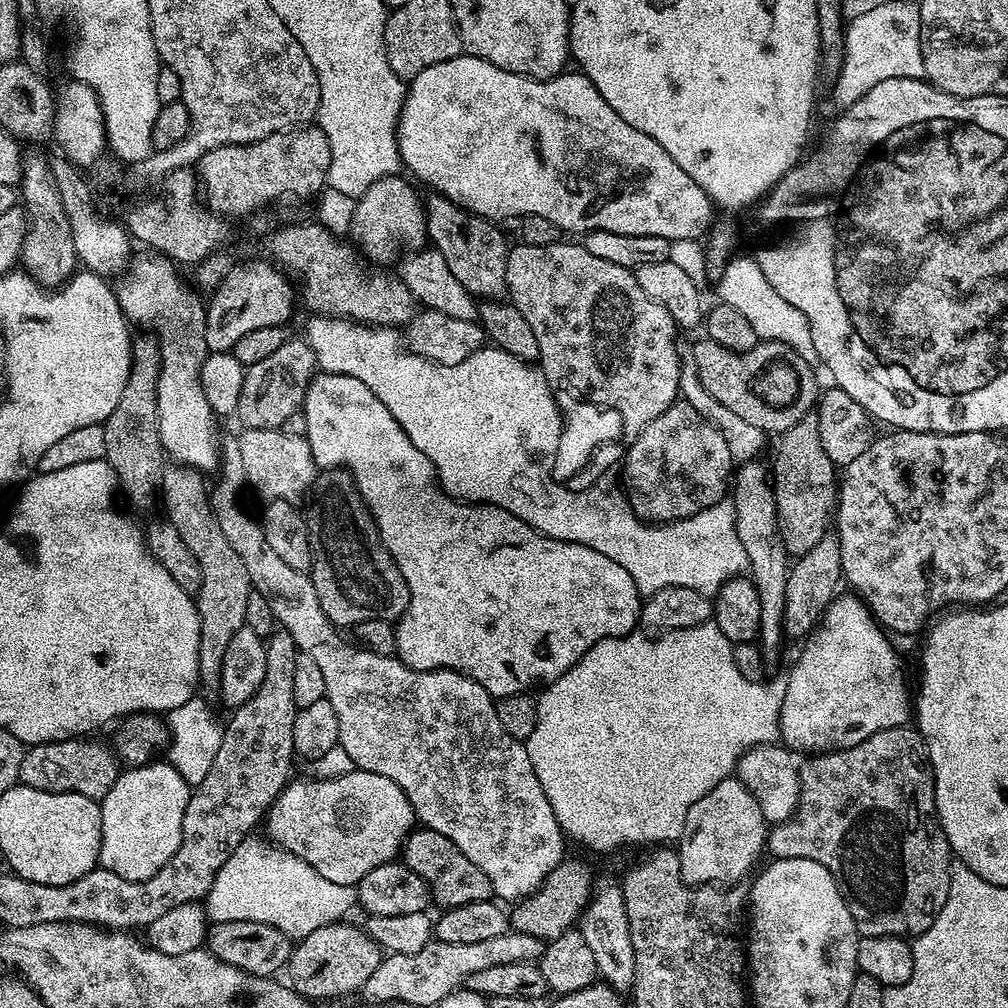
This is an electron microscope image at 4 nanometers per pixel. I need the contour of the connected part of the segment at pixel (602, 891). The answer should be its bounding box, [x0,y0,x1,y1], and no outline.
[580,878,634,994]

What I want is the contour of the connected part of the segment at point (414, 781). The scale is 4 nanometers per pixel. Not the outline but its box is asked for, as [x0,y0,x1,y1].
[210,471,566,902]

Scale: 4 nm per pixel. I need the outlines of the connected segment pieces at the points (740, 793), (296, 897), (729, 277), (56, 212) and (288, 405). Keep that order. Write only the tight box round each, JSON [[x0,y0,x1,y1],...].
[[678,778,770,886],[206,840,357,937],[718,257,819,366],[18,150,77,290],[235,338,317,429]]

